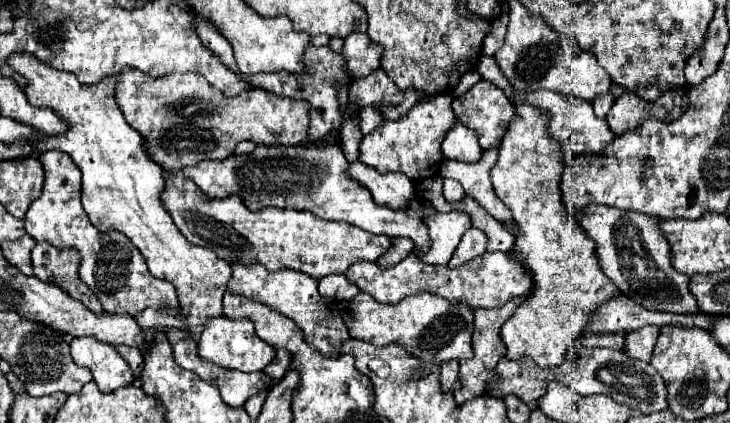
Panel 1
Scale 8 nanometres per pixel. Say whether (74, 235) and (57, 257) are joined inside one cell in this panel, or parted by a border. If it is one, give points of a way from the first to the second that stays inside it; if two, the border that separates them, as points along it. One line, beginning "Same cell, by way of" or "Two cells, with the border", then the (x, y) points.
Two cells, with the border (37, 243), (43, 242), (52, 244), (56, 248), (73, 248), (78, 250), (81, 254), (80, 278), (101, 302), (103, 311)

